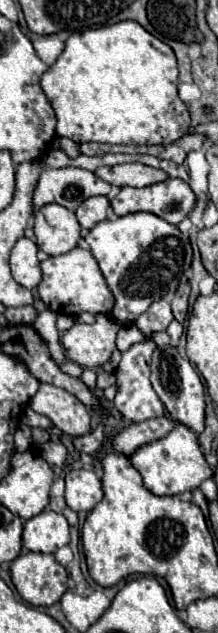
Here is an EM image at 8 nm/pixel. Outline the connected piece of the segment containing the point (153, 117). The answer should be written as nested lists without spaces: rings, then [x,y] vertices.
[[[120,21],[98,29],[72,32],[58,61],[42,75],[40,85],[56,113],[56,133],[76,143],[166,145],[190,131],[188,107],[178,97],[176,55],[166,43],[158,41],[136,21]]]

